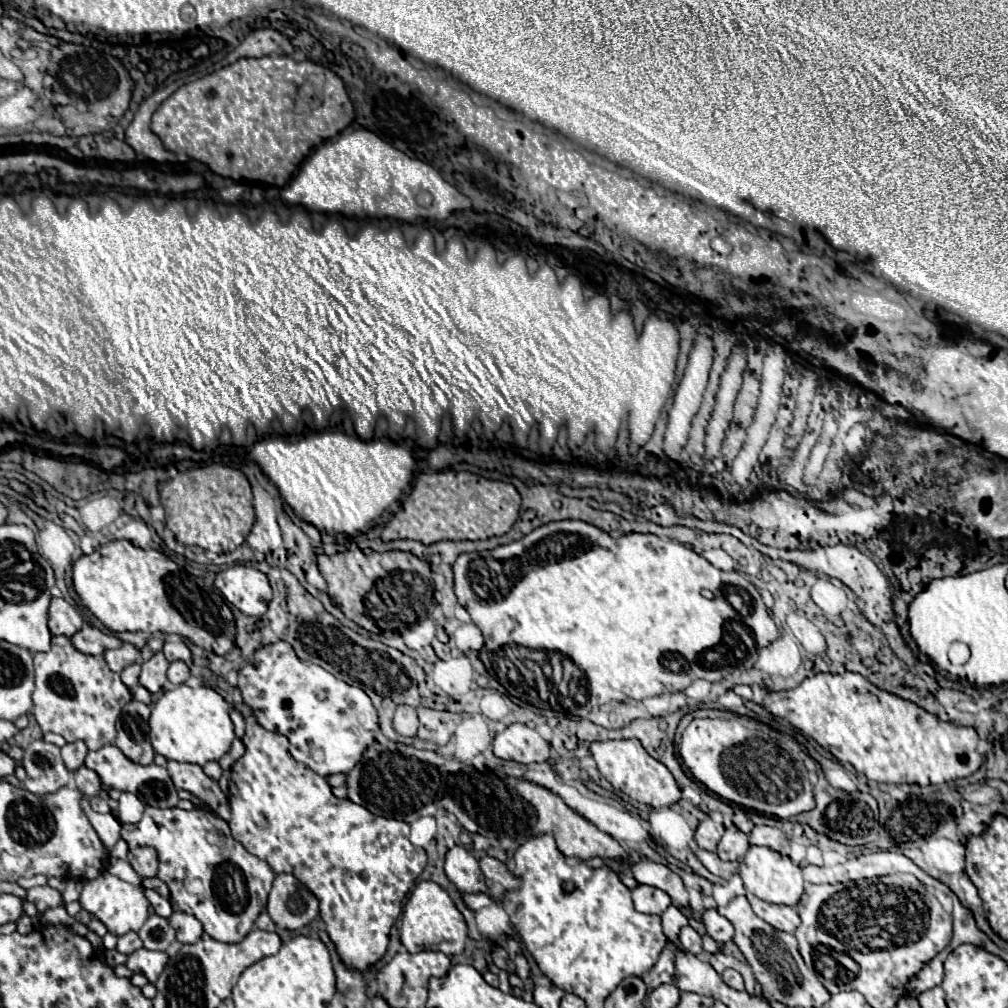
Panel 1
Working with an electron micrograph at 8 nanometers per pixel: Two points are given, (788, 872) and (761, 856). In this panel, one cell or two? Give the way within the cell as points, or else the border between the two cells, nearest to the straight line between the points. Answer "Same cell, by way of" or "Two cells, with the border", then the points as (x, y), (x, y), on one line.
Same cell, by way of (775, 866)

